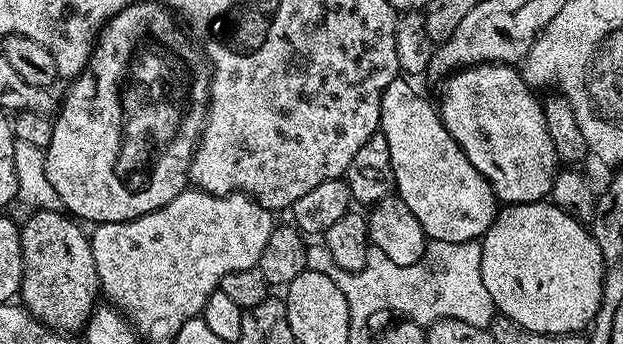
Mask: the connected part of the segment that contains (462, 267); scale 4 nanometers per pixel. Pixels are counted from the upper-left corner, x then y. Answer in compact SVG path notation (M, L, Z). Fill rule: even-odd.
M433 239L424 252L428 254L428 295L436 295L436 299L440 299L440 307L448 307L448 319L491 328L498 312L490 293L486 293L486 285L482 285L480 243L447 243ZM432 283L436 283L436 287L432 287Z

